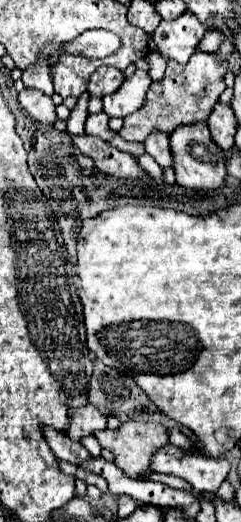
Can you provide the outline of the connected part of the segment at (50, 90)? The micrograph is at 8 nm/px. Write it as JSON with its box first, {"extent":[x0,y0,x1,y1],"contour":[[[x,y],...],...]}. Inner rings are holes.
{"extent":[22,52,58,96],"contour":[[[40,52],[38,60],[34,64],[30,64],[24,72],[22,72],[22,82],[26,88],[32,90],[40,90],[48,96],[54,94],[54,84],[52,84],[52,64],[56,64],[58,54],[52,52]]]}

